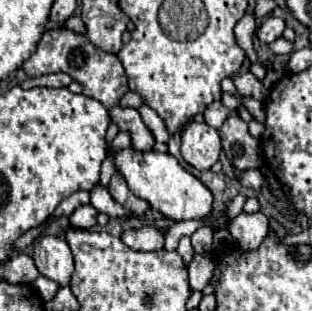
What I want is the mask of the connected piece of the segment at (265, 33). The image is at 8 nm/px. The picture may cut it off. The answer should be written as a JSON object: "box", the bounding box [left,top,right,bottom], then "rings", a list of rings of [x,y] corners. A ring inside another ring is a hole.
{"box":[258,17,286,43],"rings":[[[268,17],[268,19],[260,25],[260,29],[258,29],[258,37],[260,37],[260,41],[264,41],[264,43],[272,43],[272,41],[276,41],[278,37],[282,37],[284,29],[286,29],[284,19],[280,19],[280,17]]]}

